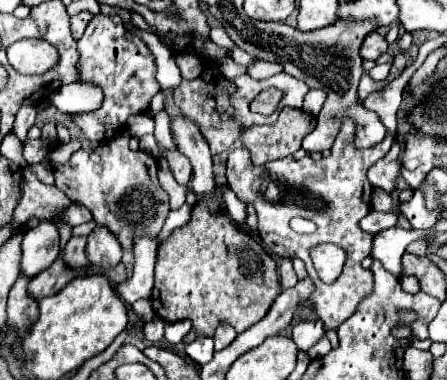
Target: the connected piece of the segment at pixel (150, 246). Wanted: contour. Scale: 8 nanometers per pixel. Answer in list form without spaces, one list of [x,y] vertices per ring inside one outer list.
[[[134,237],[136,249],[136,271],[130,279],[116,285],[116,293],[126,301],[134,303],[136,299],[150,297],[154,285],[154,263],[156,263],[156,245],[158,237]]]

